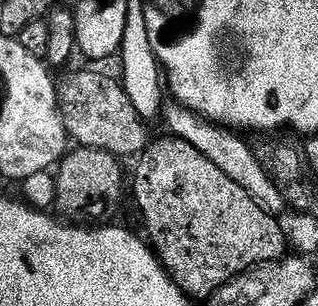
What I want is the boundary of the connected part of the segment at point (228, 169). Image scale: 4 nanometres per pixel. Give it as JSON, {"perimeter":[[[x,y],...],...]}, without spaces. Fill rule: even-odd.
{"perimeter":[[[166,105],[163,110],[163,122],[169,125],[168,133],[174,138],[187,140],[191,148],[203,152],[203,156],[207,156],[207,160],[211,160],[211,164],[216,164],[225,175],[231,176],[231,180],[235,180],[235,184],[239,184],[239,188],[243,188],[243,192],[247,192],[247,196],[251,196],[251,200],[255,200],[255,204],[259,204],[263,212],[281,216],[285,210],[286,191],[278,188],[275,180],[263,168],[263,164],[257,158],[256,149],[252,145],[248,146],[241,139],[244,137],[240,133],[218,126],[217,123],[210,122],[208,118],[202,118],[200,114],[191,112],[186,106],[172,105]]]}

